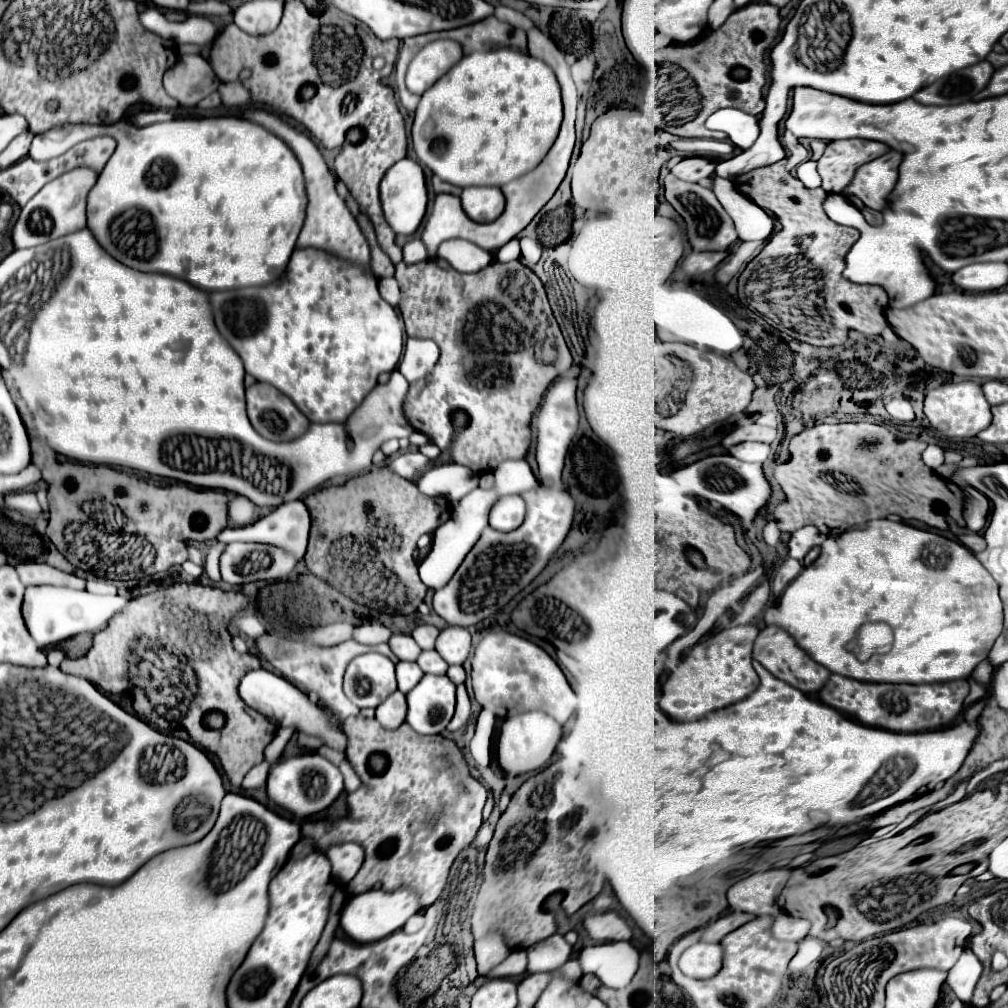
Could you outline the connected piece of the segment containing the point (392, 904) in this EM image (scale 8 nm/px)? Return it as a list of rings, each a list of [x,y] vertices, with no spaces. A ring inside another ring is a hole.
[[[398,888],[398,890],[390,892],[390,896],[384,896],[384,906],[382,906],[382,896],[384,896],[384,890],[368,890],[364,894],[352,896],[346,902],[340,918],[340,928],[352,940],[356,940],[356,942],[376,942],[376,940],[392,934],[394,930],[400,930],[404,926],[404,922],[420,910],[416,894],[410,892],[410,890]]]

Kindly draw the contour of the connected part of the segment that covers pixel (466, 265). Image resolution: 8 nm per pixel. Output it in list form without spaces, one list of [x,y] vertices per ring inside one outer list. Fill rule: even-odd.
[[[464,240],[442,242],[440,258],[450,262],[450,266],[458,272],[478,272],[486,268],[486,250]]]

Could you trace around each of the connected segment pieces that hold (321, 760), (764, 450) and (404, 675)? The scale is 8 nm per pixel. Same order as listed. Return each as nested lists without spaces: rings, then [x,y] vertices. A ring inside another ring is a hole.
[[[317,752],[302,753],[298,756],[286,756],[270,764],[268,774],[268,798],[278,806],[290,810],[298,818],[306,818],[328,808],[338,794],[342,792],[342,772],[330,760]]]
[[[742,442],[742,444],[728,448],[728,452],[734,458],[744,460],[744,462],[764,462],[770,454],[770,446],[762,442]]]
[[[398,662],[396,664],[396,678],[398,678],[398,690],[400,692],[410,692],[420,678],[424,676],[424,672],[420,670],[420,666],[416,662]]]

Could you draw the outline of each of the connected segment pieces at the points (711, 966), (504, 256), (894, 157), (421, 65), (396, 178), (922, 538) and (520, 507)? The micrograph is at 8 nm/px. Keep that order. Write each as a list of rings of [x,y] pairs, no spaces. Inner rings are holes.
[[[698,942],[684,950],[678,962],[680,970],[698,980],[712,978],[722,968],[722,948],[718,944],[706,944]]]
[[[516,238],[498,250],[498,262],[510,262],[510,260],[518,260],[518,258],[520,258],[520,246],[518,246]]]
[[[896,150],[886,152],[874,162],[866,162],[860,166],[850,182],[850,186],[842,192],[846,198],[858,198],[864,206],[882,212],[888,206],[888,196],[898,182],[898,166],[902,162],[902,154]]]
[[[434,40],[426,44],[410,62],[406,86],[414,94],[424,94],[462,58],[462,48],[454,40]]]
[[[406,158],[396,162],[386,176],[382,178],[380,184],[380,198],[382,198],[382,210],[384,216],[388,220],[388,224],[394,228],[396,234],[404,234],[410,236],[416,232],[418,224],[424,218],[426,212],[426,204],[428,204],[428,196],[426,196],[426,184],[424,184],[424,172],[420,168],[418,162]]]
[[[872,520],[872,522],[868,522],[868,526],[864,530],[848,530],[844,534],[836,536],[836,538],[826,538],[824,544],[822,544],[822,554],[818,556],[818,560],[814,564],[810,564],[808,568],[804,568],[802,574],[796,580],[792,580],[792,584],[784,590],[778,606],[772,606],[772,608],[768,608],[764,612],[764,622],[782,626],[790,636],[794,636],[798,646],[802,646],[802,650],[806,650],[810,654],[810,658],[814,658],[816,662],[820,662],[822,666],[826,666],[834,674],[848,676],[848,678],[854,678],[854,680],[868,680],[868,682],[874,683],[906,684],[948,682],[948,680],[968,678],[970,672],[974,670],[974,666],[988,656],[990,648],[994,646],[996,638],[1000,636],[1004,629],[1003,605],[1001,599],[998,598],[998,584],[994,582],[994,578],[988,574],[988,570],[984,570],[984,566],[976,560],[976,556],[968,548],[964,548],[964,546],[960,546],[956,542],[950,542],[944,536],[936,536],[932,532],[924,532],[924,530],[912,528],[912,526],[902,524],[902,522],[892,522],[892,520]],[[876,620],[888,622],[892,626],[894,640],[896,640],[894,650],[888,652],[888,654],[872,656],[866,662],[858,662],[854,658],[854,654],[844,648],[844,644],[846,644],[848,636],[854,636],[854,630],[858,626],[862,626],[866,622],[876,622]]]
[[[504,496],[500,498],[492,512],[490,512],[490,526],[498,532],[510,532],[516,530],[524,522],[526,504],[518,496]]]

